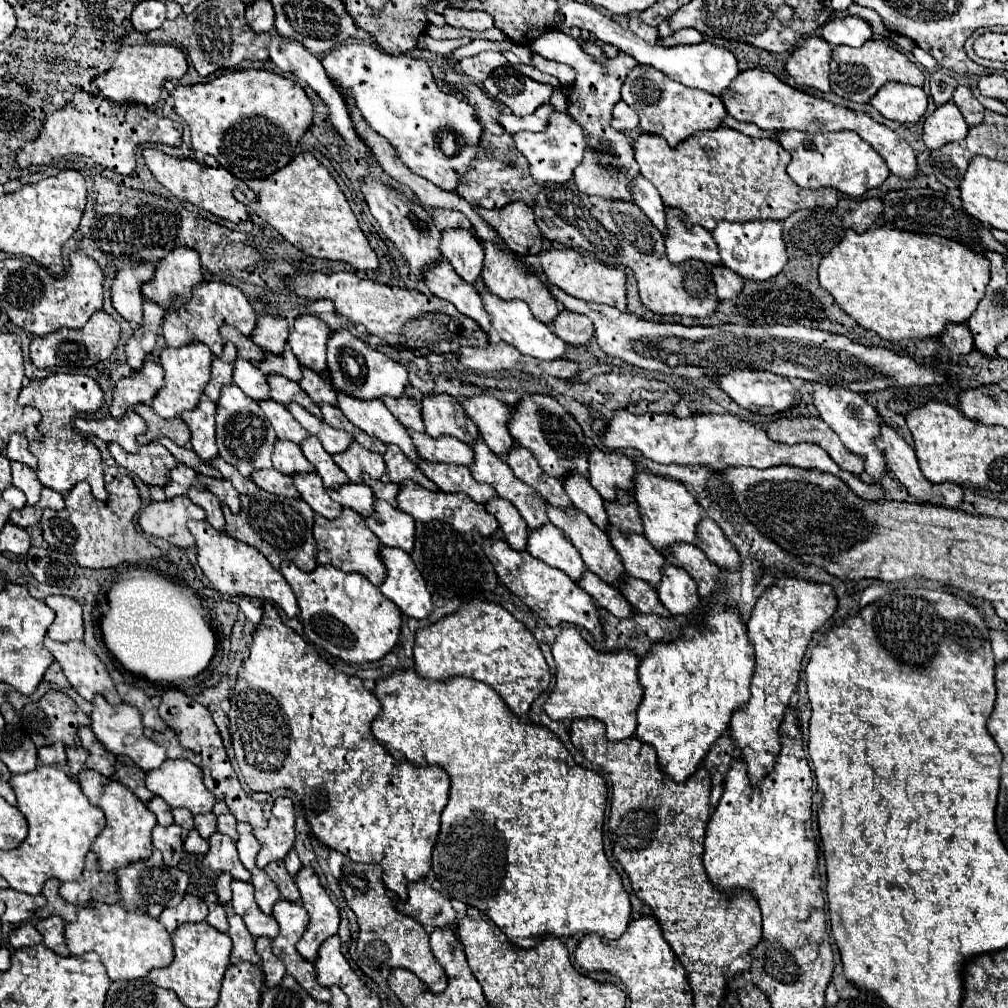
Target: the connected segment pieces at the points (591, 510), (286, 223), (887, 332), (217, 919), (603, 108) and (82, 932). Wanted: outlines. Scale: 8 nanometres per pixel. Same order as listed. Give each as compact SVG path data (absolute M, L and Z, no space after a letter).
M570 475L564 479L564 489L568 493L568 497L572 499L572 503L584 511L592 523L596 523L602 531L608 531L608 513L604 507L604 499L600 497L600 493L590 485L588 479L584 479L582 475Z
M312 153L296 155L284 169L276 171L272 177L248 181L248 187L256 193L256 201L250 205L254 213L300 251L320 259L344 261L354 269L378 267L378 257L358 227L344 193L328 169Z
M878 227L878 229L868 229L866 233L852 233L848 229L846 237L820 261L820 283L822 287L836 299L836 303L862 327L868 331L878 333L882 339L886 341L900 341L900 339L926 339L926 337L940 337L946 331L948 323L966 323L968 317L976 311L976 305L980 303L980 299L984 297L984 289L988 283L988 259L982 255L972 253L970 249L966 249L964 245L950 241L950 239L942 239L936 235L914 235L914 233L906 233L906 231L898 231L898 229L888 229L888 227Z
M208 893L204 897L206 905L208 905L208 917L206 917L206 923L210 923L212 927L216 927L218 931L226 931L228 929L228 921L226 921L226 913L224 913L224 907L220 907L218 903L218 897L214 893Z
M559 29L542 34L530 44L530 49L546 59L572 65L578 73L574 87L570 89L568 95L568 113L578 121L586 137L584 159L574 169L572 177L576 187L586 195L600 195L608 201L632 201L632 189L628 189L628 185L632 185L632 177L640 175L640 169L638 163L634 161L634 149L628 143L626 135L616 131L610 125L610 121L612 121L612 107L620 101L620 87L624 83L624 77L628 75L630 69L638 67L640 63L628 57L628 53L620 51L618 57L610 59L610 69L606 69L598 65L594 57L584 53L576 39L572 39Z
M96 903L92 907L80 909L78 919L66 923L64 937L72 955L82 955L88 951L98 953L112 981L146 977L148 971L156 967L168 967L174 959L170 933L150 915L140 911L128 911L120 903Z

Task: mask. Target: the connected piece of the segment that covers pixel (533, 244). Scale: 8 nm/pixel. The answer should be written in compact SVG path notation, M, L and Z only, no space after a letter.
M522 201L510 203L496 211L488 211L482 207L476 207L476 211L488 225L496 229L510 251L522 257L538 255L542 251L542 235L534 223L534 213Z

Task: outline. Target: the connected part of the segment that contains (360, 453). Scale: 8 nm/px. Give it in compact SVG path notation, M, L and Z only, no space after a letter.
M352 443L348 451L334 455L336 465L348 475L352 483L362 483L362 473L368 473L372 479L380 479L386 473L384 457L364 449L360 443Z

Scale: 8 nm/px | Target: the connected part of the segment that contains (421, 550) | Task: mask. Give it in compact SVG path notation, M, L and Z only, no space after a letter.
M406 481L398 491L398 507L410 513L416 521L416 545L412 561L428 583L428 589L444 599L492 599L500 585L492 563L474 541L472 531L478 529L482 537L490 537L498 529L496 517L492 517L484 505L474 503L464 493L432 493L424 487Z

